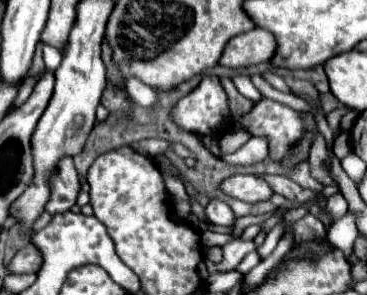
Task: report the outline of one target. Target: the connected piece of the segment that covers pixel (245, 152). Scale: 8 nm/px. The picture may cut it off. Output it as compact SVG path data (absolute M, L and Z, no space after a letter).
M250 138L242 148L238 148L236 152L232 154L226 154L222 156L222 160L226 164L232 164L232 166L248 166L248 164L256 164L256 162L262 162L268 154L268 148L266 148L266 140L262 138Z

